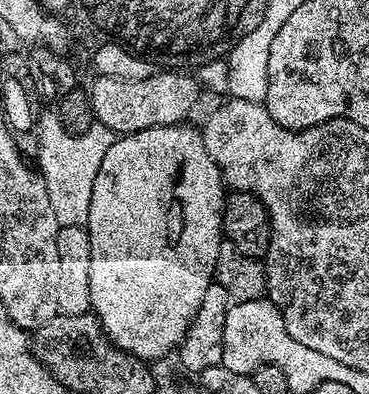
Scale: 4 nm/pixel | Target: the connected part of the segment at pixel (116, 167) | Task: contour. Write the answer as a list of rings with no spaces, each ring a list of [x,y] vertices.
[[[176,124],[174,126],[154,126],[148,130],[138,130],[132,134],[124,134],[116,137],[115,143],[109,148],[109,152],[105,152],[105,160],[101,160],[101,172],[97,172],[97,180],[93,180],[93,200],[89,200],[89,220],[85,227],[89,236],[89,244],[91,245],[91,255],[89,256],[89,300],[91,301],[91,310],[93,311],[99,323],[103,326],[103,333],[107,335],[112,344],[118,350],[123,350],[126,354],[130,354],[132,358],[142,358],[144,360],[152,360],[151,358],[163,358],[167,353],[174,351],[182,342],[185,332],[189,328],[189,324],[193,320],[193,316],[197,316],[197,308],[201,308],[201,300],[205,300],[205,291],[208,290],[215,281],[215,265],[217,264],[217,252],[221,248],[221,244],[225,241],[223,236],[223,199],[225,197],[225,183],[223,173],[219,170],[219,165],[211,159],[209,152],[205,148],[205,140],[202,133],[198,129],[195,130],[188,124]]]

